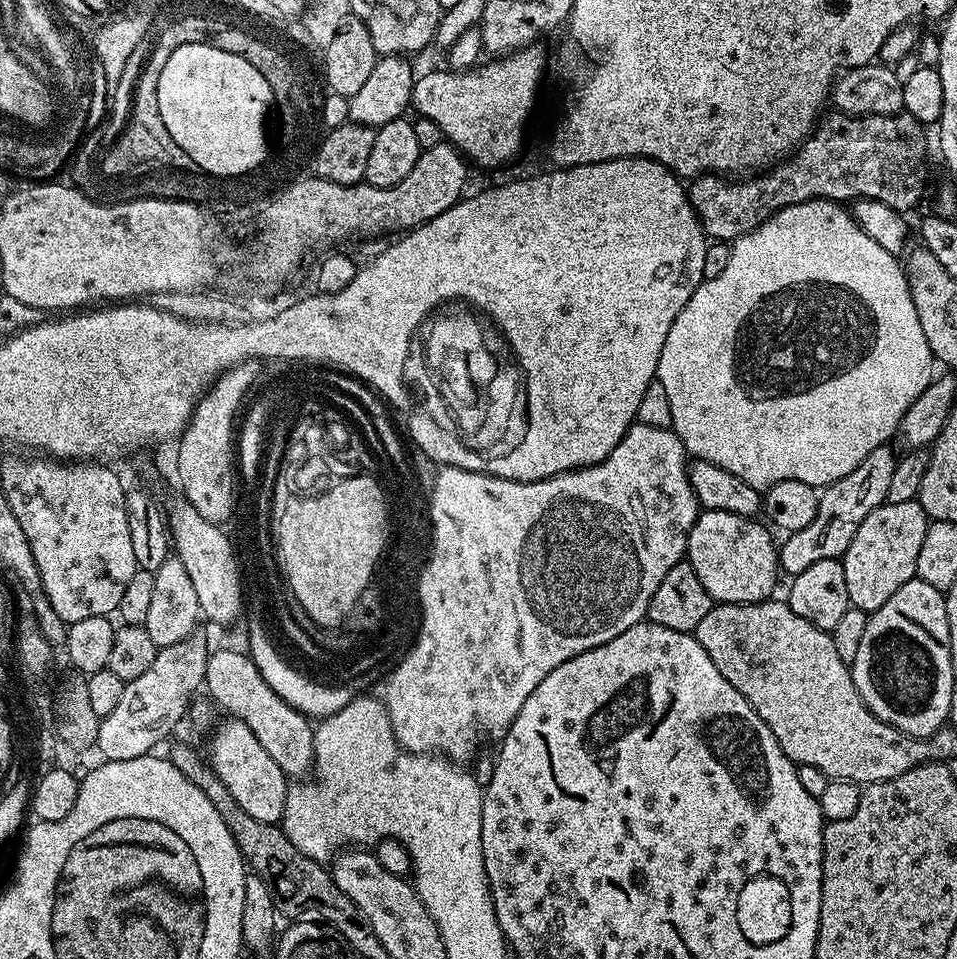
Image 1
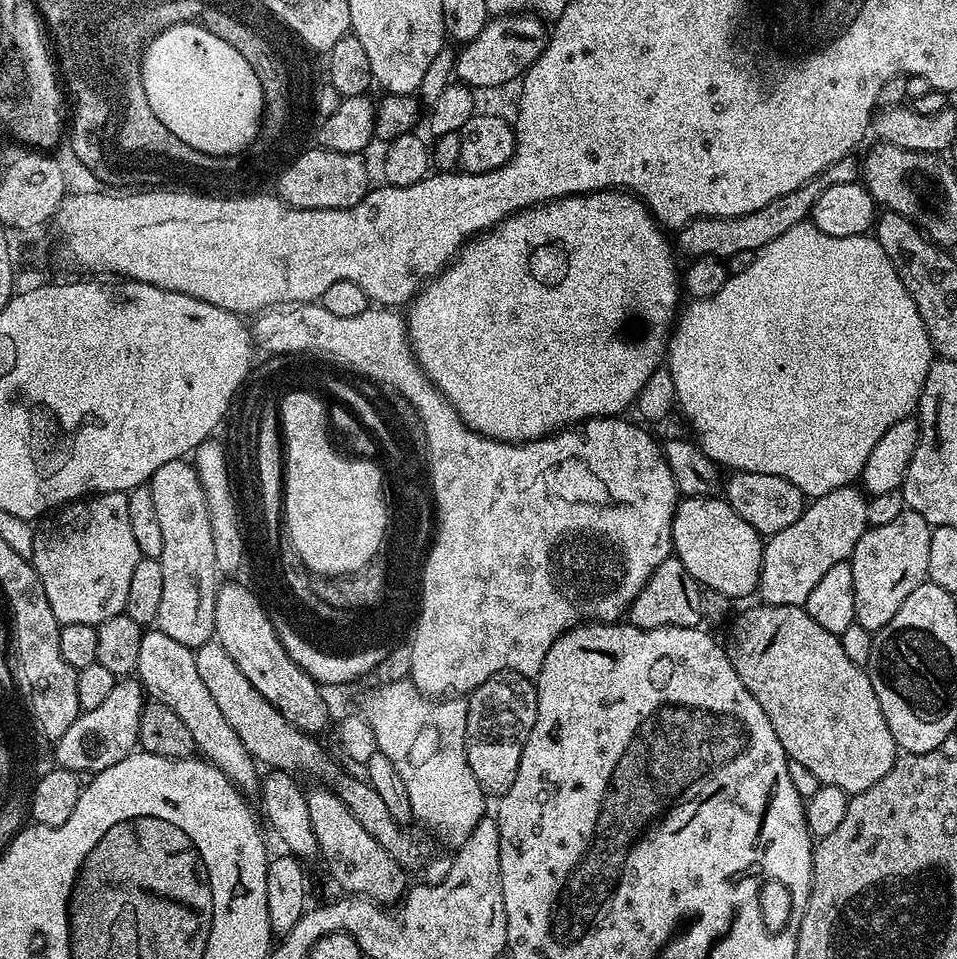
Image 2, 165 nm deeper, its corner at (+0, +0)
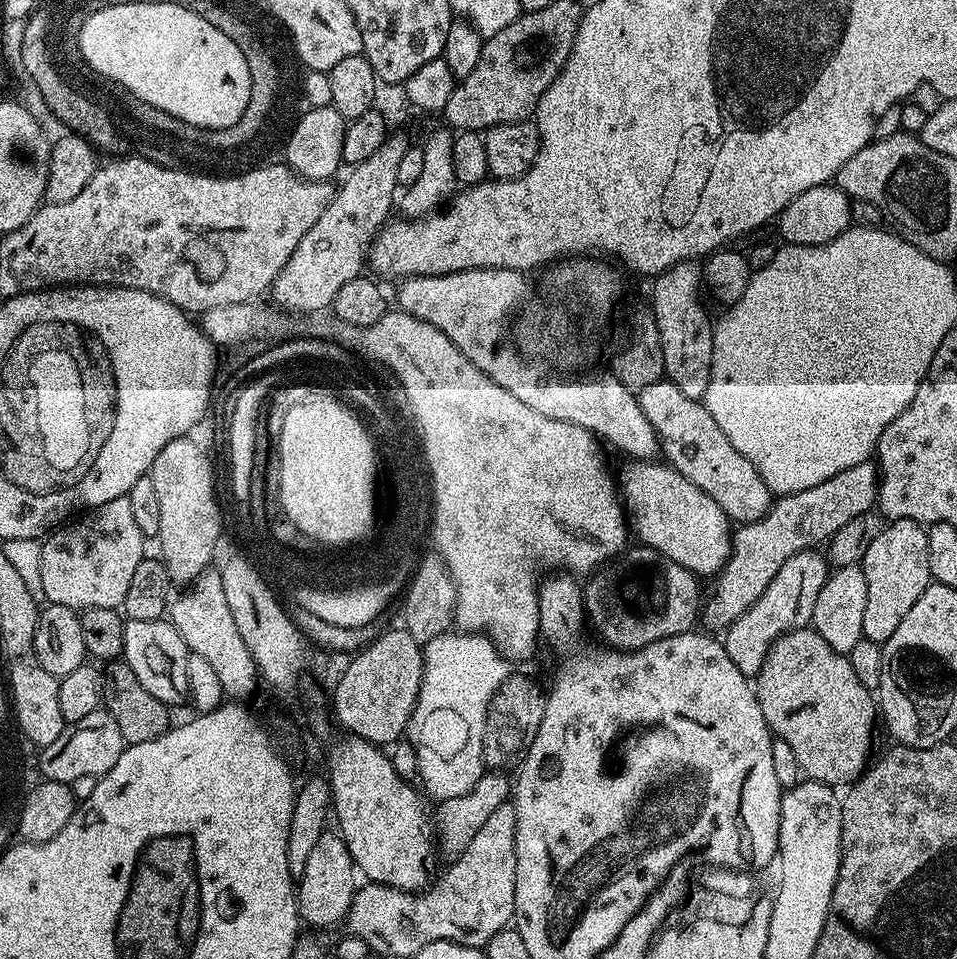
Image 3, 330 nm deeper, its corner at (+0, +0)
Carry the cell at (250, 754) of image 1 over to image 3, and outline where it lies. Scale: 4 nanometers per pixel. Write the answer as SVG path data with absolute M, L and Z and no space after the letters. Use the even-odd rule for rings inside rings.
M332 830L323 832L306 862L306 870L298 877L298 907L301 921L305 925L313 924L316 928L343 925L348 919L348 911L358 887L356 878L358 879L358 869L352 863L352 855L344 837Z

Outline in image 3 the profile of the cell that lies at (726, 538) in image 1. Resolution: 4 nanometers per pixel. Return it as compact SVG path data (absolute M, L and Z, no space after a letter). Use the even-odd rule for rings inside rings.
M629 459L627 463L628 465L618 472L618 491L626 509L627 519L635 535L636 532L640 535L639 543L654 549L655 552L661 552L666 558L678 562L678 566L696 573L697 577L715 577L732 552L733 529L722 506L718 506L718 502L714 502L710 494L702 494L702 490L698 490L694 482L682 478L682 474L678 474L678 470L667 462Z

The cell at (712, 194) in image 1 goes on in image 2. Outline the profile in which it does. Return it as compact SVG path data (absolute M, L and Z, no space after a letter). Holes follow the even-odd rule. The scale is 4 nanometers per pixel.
M845 158L831 164L825 172L820 173L816 179L803 184L798 190L786 194L782 198L774 198L774 202L766 202L762 210L754 210L745 216L701 216L699 220L691 220L687 226L679 229L674 236L674 244L680 248L688 258L727 258L740 250L759 252L778 234L786 234L790 226L803 224L809 219L814 202L831 184L853 182L858 176L858 164L852 158ZM721 256L721 257L720 257Z

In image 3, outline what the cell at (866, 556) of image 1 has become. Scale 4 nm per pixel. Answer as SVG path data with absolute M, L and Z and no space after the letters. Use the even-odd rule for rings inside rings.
M916 520L885 523L880 533L866 546L862 567L866 574L866 614L862 618L864 639L883 646L898 630L902 618L922 598L922 590L932 580L930 562L926 562L926 528Z

